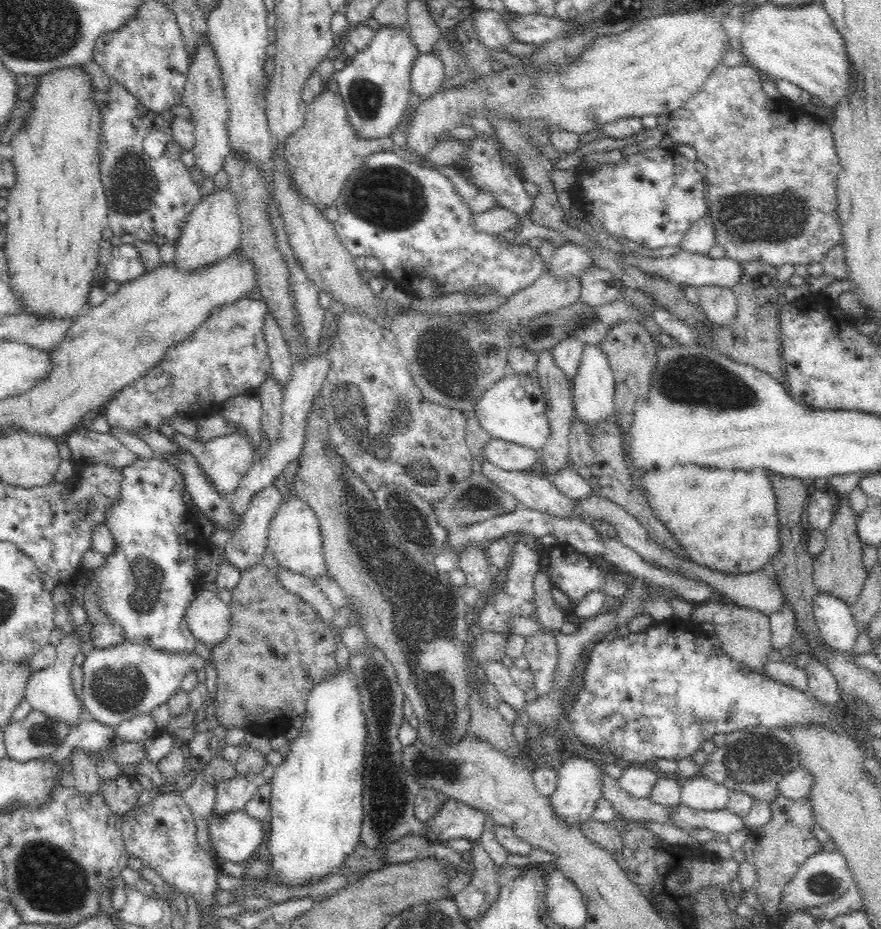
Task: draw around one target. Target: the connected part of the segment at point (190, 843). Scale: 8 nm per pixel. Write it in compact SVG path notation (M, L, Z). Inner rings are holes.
M160 792L148 804L134 805L122 819L122 842L142 866L152 868L169 886L175 886L184 894L193 894L198 899L198 910L204 909L207 913L212 904L217 905L212 894L216 890L219 870L216 862L198 843L196 820L182 796Z

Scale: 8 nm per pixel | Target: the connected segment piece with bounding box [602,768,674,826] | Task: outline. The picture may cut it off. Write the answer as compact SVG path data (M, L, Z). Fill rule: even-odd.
M608 768L604 770L602 776L602 796L611 802L614 810L620 813L624 819L658 822L674 826L671 806L652 802L648 797L634 798L630 796L612 779Z

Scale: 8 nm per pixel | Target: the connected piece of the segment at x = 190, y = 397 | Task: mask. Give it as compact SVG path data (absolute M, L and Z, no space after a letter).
M258 295L240 298L234 304L216 308L208 320L196 328L184 340L168 348L166 356L144 376L125 386L108 402L105 415L112 427L122 428L127 433L155 430L160 424L167 424L172 415L180 412L202 412L216 404L226 402L230 397L248 394L252 388L259 388L271 372L270 351L264 335L264 316L268 314L267 304Z

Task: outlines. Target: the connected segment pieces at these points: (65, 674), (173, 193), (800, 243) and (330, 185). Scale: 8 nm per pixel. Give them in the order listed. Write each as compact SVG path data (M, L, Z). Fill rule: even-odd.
M76 629L67 632L56 645L56 662L44 671L34 671L25 688L24 698L36 710L44 711L44 714L54 719L60 719L70 725L70 728L78 725L80 716L80 705L72 689L71 671L74 666L76 654L81 652L83 641L78 637Z
M111 83L107 105L100 102L100 174L108 203L106 226L114 236L128 233L159 247L176 245L182 222L203 198L202 187L180 161L183 148L174 140L171 121L146 108L123 86Z
M722 63L712 69L700 90L688 98L680 108L669 114L669 123L666 131L675 143L690 144L696 149L698 159L707 168L705 177L707 187L708 213L714 219L716 225L716 244L723 246L726 256L738 261L739 263L747 260L762 259L765 263L779 267L783 264L804 264L809 265L813 262L821 261L824 255L834 246L843 240L842 227L840 227L840 217L838 214L837 202L837 180L841 172L841 164L832 140L829 123L822 117L812 114L803 108L797 107L792 114L794 120L788 118L790 110L784 112L774 106L774 112L766 114L766 100L760 102L760 96L764 98L765 92L762 89L762 82L765 79L758 71L750 66L741 65L738 67L726 67Z
M334 55L324 58L316 67L323 80L322 92L307 104L304 126L284 140L286 141L284 159L288 161L294 187L301 196L312 200L320 210L334 205L348 177L364 164L368 156L374 152L390 152L395 146L390 135L380 137L378 140L365 139L352 128L342 97L330 86L330 78L333 78L335 73L334 67Z

